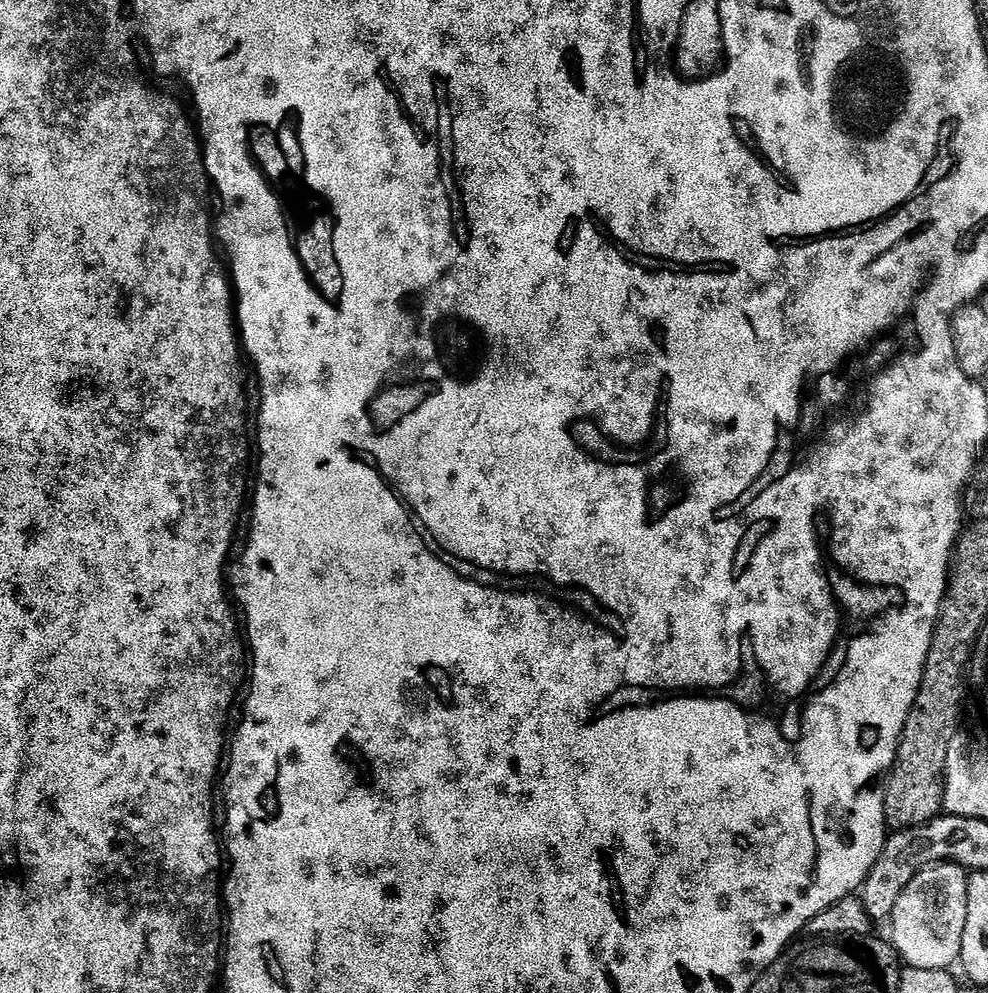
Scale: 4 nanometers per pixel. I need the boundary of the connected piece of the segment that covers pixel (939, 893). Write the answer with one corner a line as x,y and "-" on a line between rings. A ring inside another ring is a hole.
935,864
932,868
923,868
910,882
910,886
906,886
902,898
898,898
898,906
894,906
890,921
890,943
907,967
922,970
951,969
952,963
955,965
959,961
962,934
968,921
968,877
969,873
958,864

